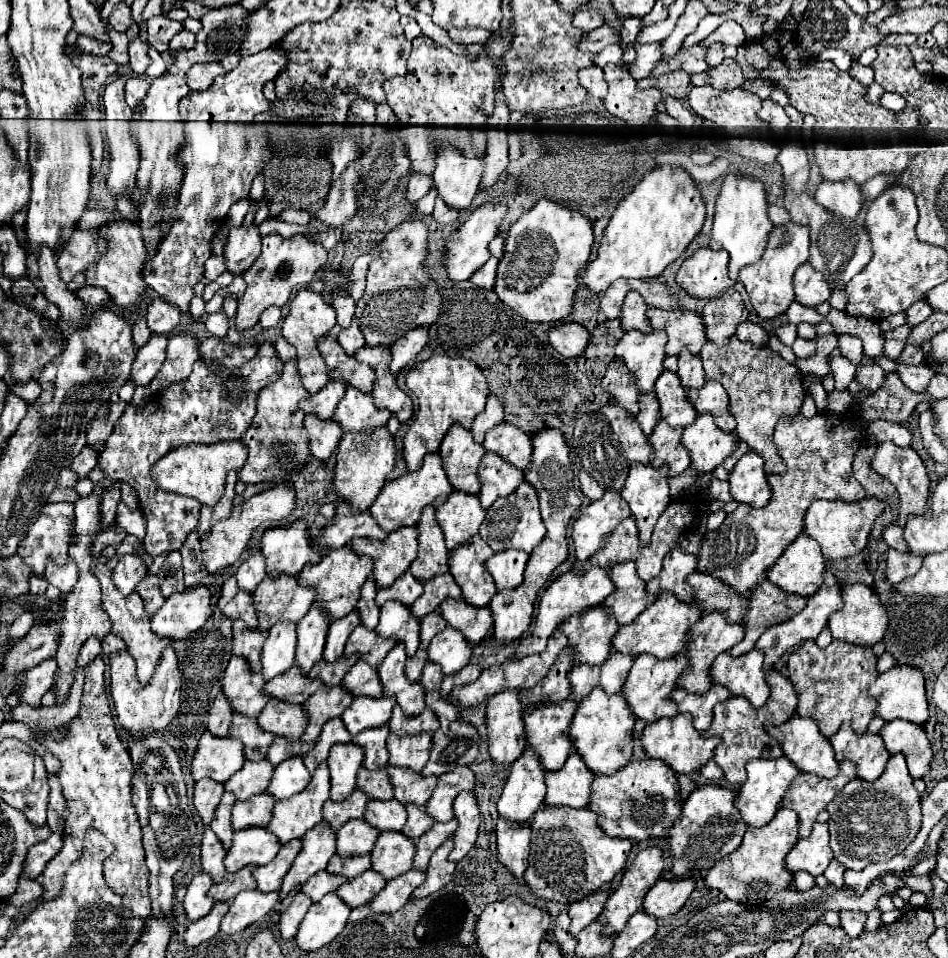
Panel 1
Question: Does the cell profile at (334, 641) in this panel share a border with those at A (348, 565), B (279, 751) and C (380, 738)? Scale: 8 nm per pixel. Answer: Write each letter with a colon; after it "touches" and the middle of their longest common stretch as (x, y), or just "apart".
A: touches (342, 617)
B: apart
C: apart

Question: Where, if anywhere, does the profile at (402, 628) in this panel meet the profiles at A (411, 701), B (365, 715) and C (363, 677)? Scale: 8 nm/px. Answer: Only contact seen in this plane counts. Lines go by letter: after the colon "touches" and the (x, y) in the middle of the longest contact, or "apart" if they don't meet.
A: touches (404, 647)
B: apart
C: apart

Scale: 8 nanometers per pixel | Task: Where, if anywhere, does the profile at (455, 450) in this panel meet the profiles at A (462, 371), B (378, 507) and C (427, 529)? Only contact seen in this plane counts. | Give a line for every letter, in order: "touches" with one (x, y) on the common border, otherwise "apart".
A: touches (448, 429)
B: touches (444, 471)
C: apart

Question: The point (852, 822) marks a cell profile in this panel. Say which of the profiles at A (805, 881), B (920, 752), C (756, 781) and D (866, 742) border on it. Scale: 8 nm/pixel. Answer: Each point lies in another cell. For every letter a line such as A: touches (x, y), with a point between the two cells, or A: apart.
A: apart
B: touches (905, 763)
C: apart
D: touches (879, 776)

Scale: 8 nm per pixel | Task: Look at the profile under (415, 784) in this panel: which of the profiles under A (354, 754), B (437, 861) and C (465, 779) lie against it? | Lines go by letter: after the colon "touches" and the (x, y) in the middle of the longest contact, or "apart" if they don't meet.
A: apart
B: apart
C: touches (432, 791)

